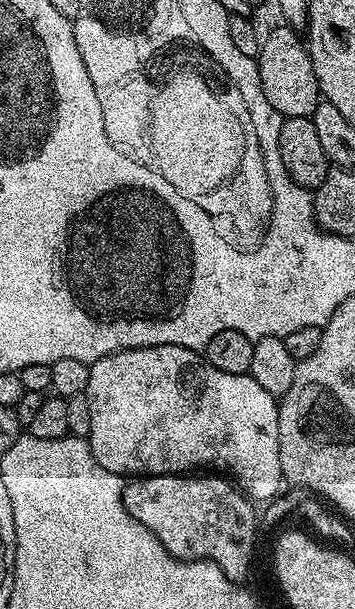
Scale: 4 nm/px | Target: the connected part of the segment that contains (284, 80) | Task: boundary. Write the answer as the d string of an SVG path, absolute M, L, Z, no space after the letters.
M284 22L278 25L278 28L264 33L261 49L255 57L259 66L259 82L263 82L263 94L267 97L267 102L271 102L275 110L279 110L281 116L312 117L323 97L315 78L315 66L309 57L309 49L298 29L291 28Z

